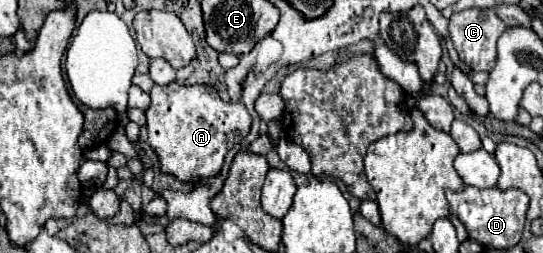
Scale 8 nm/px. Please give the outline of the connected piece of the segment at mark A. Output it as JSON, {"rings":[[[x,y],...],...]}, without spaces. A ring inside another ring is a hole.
{"rings":[[[178,83],[170,85],[154,85],[152,87],[152,103],[146,111],[148,119],[148,141],[152,149],[160,157],[160,165],[164,173],[172,173],[180,181],[198,181],[200,177],[216,175],[224,163],[224,155],[228,149],[232,149],[236,143],[240,143],[250,129],[250,115],[246,107],[238,103],[224,103],[214,87],[208,85],[192,85],[184,87]]]}

